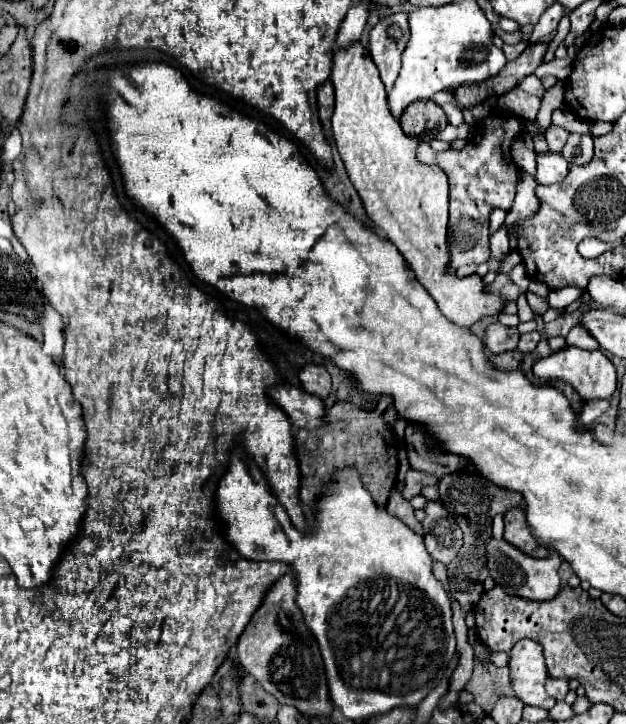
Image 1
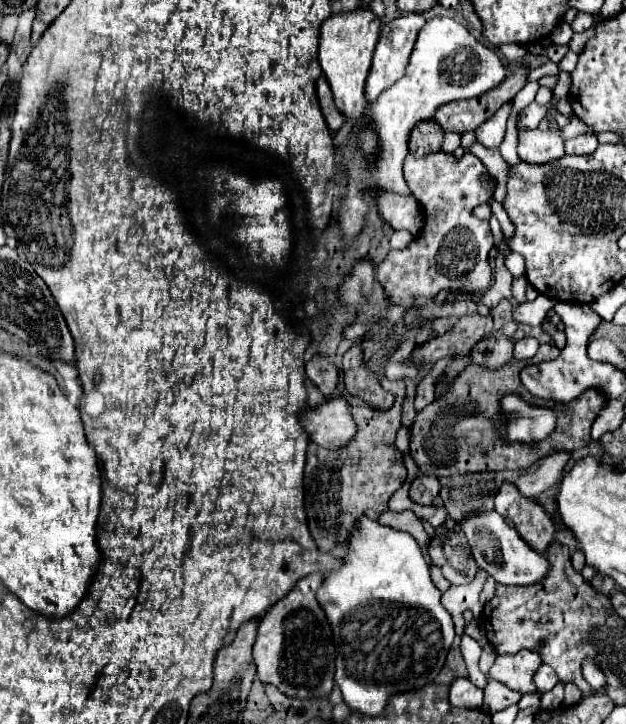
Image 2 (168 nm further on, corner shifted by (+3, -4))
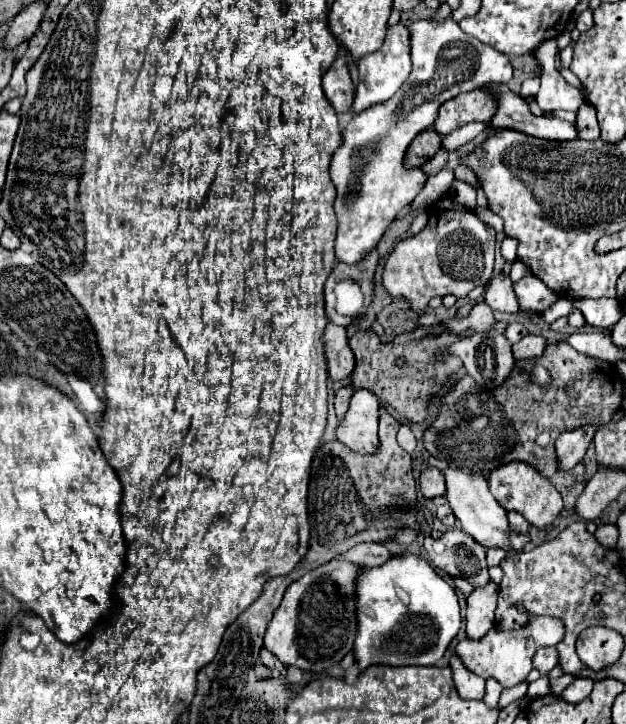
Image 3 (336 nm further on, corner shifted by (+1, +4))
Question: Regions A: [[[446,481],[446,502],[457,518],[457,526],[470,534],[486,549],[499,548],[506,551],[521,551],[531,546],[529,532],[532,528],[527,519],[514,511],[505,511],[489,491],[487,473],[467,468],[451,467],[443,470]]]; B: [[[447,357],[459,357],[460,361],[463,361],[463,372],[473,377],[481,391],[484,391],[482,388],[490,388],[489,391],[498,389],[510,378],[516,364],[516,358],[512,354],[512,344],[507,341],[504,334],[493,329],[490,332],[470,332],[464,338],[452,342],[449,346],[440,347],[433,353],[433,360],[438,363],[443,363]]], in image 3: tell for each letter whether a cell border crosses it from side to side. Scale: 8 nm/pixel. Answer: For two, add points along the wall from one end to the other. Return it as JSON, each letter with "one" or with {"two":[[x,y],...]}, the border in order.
{"A":{"two":[[507,511],[507,524],[517,533],[528,533]]},"B":"one"}

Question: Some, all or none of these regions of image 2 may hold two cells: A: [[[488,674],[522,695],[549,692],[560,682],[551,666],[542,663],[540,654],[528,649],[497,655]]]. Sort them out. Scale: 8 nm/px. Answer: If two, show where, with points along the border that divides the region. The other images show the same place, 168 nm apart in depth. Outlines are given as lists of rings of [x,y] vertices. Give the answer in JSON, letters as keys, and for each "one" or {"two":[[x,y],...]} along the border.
{"A":{"two":[[541,662],[533,676],[538,692]]}}

